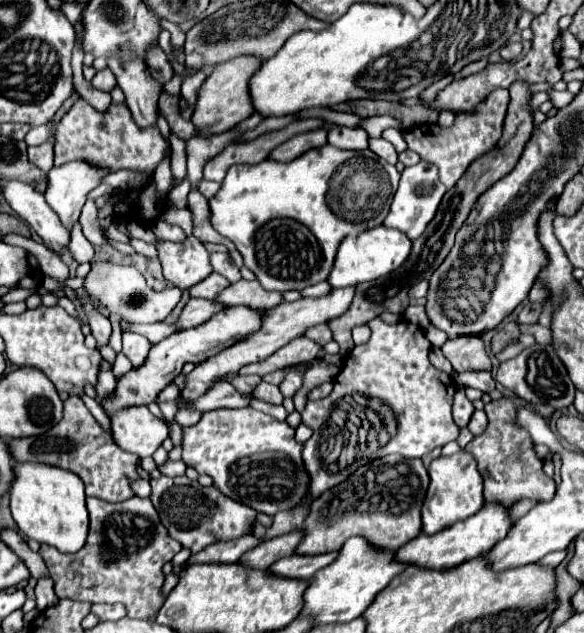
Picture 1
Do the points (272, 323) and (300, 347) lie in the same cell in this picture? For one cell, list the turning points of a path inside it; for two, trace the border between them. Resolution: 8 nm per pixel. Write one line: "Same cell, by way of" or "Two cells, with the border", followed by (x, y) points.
Two cells, with the border (238, 374), (242, 367), (264, 361), (264, 359), (278, 351), (280, 347), (287, 345), (292, 339), (304, 336)

